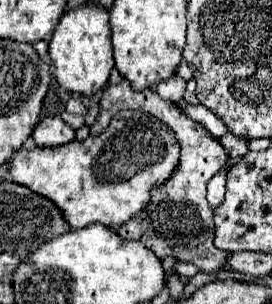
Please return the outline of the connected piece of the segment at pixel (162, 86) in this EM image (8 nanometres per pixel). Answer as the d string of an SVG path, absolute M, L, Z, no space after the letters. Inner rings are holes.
M176 74L176 76L168 78L168 80L162 80L162 82L156 86L156 90L158 90L158 94L160 94L162 98L166 98L166 100L178 104L178 102L184 98L186 82Z

